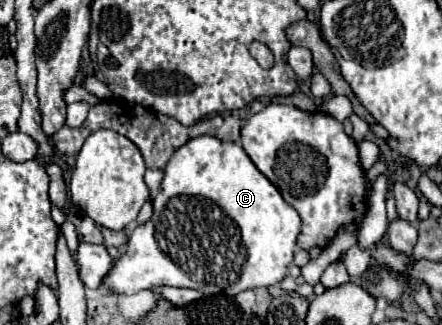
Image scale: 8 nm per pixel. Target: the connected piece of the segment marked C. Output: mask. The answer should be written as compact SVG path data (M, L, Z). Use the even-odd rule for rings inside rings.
M201 135L189 139L169 159L159 193L153 199L153 217L131 233L125 255L121 255L103 283L119 295L163 285L189 287L205 295L237 295L245 289L277 285L293 261L299 231L301 219L297 211L283 201L277 187L253 165L239 143Z

